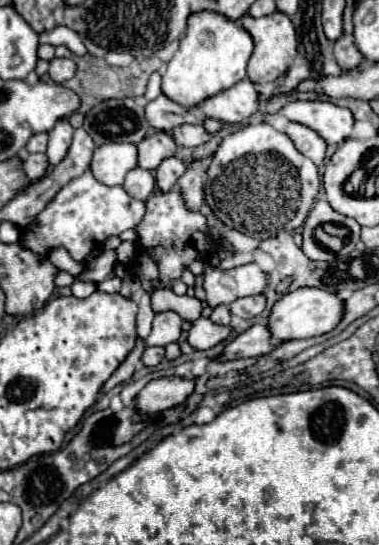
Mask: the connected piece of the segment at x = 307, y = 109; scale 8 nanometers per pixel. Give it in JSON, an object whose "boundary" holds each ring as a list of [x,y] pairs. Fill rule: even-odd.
{"boundary":[[[290,101],[280,113],[318,131],[328,145],[338,145],[352,133],[352,111],[330,101]]]}

